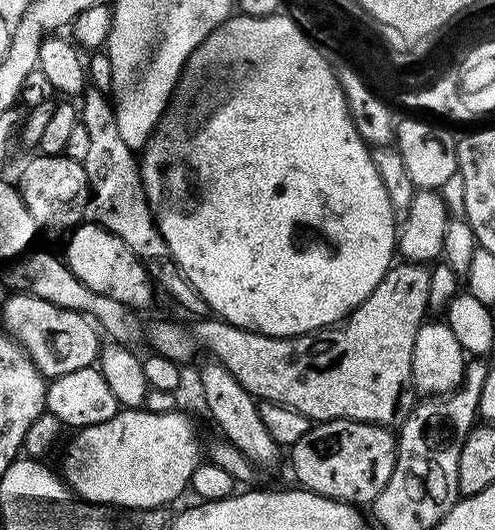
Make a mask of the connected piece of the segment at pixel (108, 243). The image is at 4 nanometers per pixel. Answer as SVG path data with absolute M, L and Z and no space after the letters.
M83 223L69 234L64 260L70 270L92 291L108 295L131 311L139 311L154 297L155 282L146 271L146 266L112 231L97 223Z

